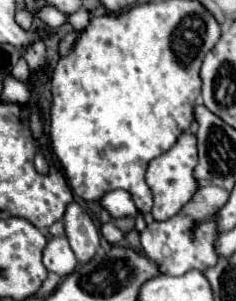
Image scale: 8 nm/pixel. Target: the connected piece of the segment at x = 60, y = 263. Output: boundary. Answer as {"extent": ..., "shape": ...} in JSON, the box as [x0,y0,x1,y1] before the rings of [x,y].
{"extent":[43,237,77,277],"shape":[[[53,237],[47,243],[47,247],[43,251],[43,265],[61,277],[67,277],[75,269],[77,257],[71,251],[65,237]]]}

